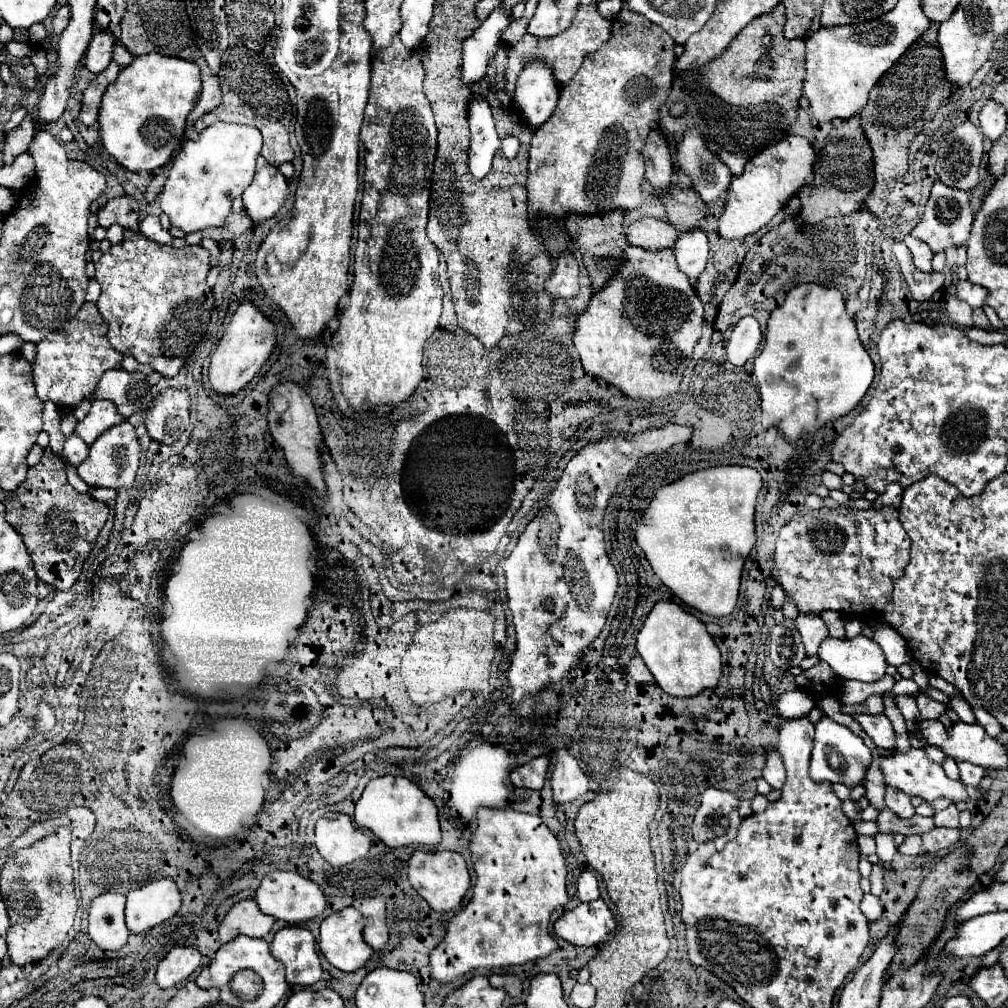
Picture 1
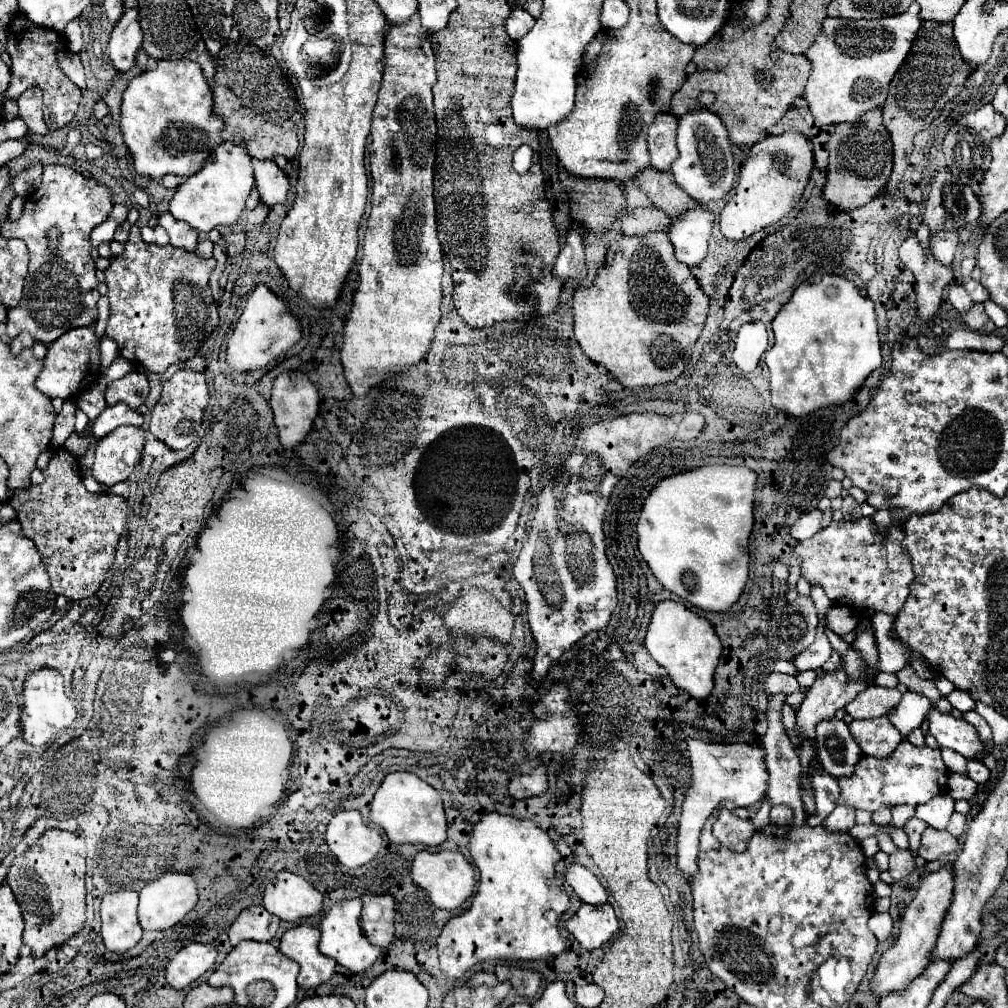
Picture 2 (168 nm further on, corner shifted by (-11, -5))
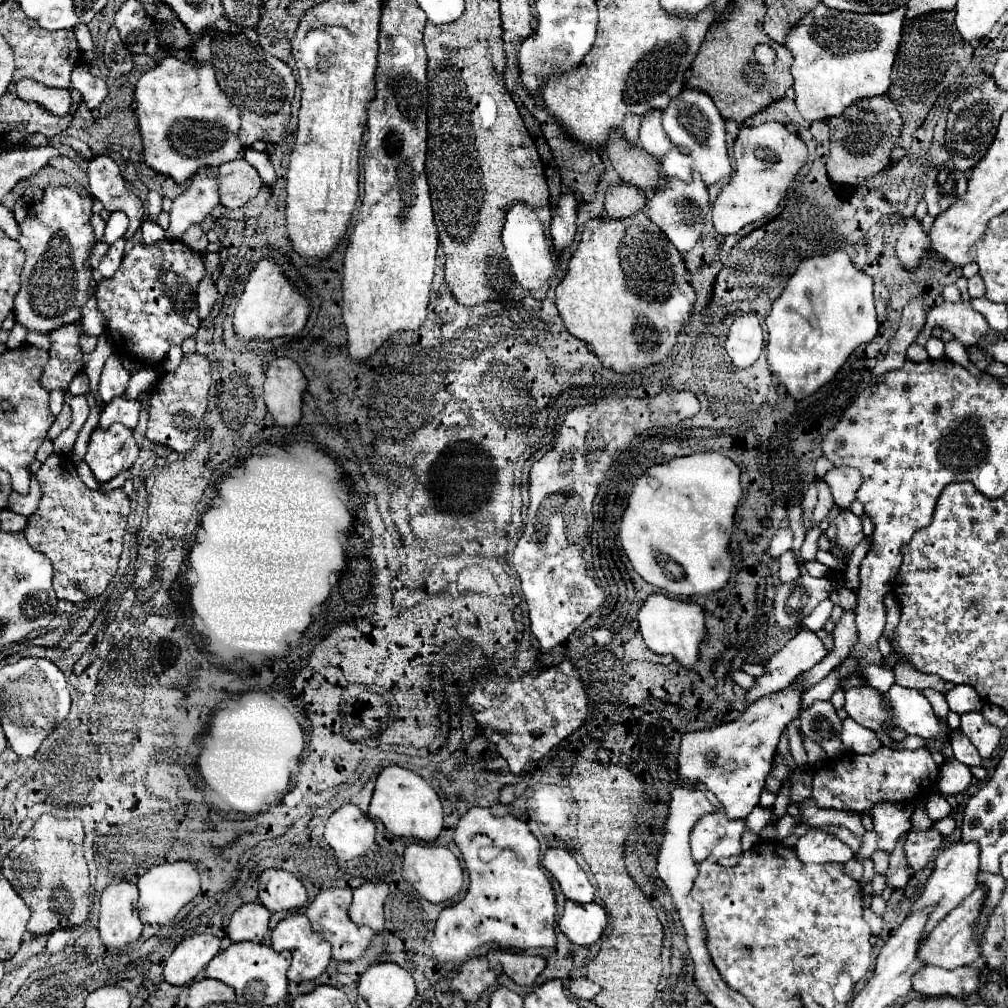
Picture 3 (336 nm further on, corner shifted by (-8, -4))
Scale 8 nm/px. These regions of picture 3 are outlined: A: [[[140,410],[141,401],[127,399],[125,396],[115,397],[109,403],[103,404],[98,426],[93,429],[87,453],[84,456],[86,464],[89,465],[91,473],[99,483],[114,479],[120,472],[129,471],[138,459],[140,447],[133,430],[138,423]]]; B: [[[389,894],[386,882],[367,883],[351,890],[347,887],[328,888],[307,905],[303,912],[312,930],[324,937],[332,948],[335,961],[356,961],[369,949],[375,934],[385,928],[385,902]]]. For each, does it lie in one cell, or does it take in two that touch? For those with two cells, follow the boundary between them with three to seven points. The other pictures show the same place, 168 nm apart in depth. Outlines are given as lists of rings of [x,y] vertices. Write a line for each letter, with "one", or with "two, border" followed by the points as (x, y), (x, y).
A: two, border (98, 426), (106, 428), (113, 422), (119, 422), (132, 430)
B: two, border (353, 890), (348, 909), (349, 918), (356, 925), (367, 925), (374, 934)

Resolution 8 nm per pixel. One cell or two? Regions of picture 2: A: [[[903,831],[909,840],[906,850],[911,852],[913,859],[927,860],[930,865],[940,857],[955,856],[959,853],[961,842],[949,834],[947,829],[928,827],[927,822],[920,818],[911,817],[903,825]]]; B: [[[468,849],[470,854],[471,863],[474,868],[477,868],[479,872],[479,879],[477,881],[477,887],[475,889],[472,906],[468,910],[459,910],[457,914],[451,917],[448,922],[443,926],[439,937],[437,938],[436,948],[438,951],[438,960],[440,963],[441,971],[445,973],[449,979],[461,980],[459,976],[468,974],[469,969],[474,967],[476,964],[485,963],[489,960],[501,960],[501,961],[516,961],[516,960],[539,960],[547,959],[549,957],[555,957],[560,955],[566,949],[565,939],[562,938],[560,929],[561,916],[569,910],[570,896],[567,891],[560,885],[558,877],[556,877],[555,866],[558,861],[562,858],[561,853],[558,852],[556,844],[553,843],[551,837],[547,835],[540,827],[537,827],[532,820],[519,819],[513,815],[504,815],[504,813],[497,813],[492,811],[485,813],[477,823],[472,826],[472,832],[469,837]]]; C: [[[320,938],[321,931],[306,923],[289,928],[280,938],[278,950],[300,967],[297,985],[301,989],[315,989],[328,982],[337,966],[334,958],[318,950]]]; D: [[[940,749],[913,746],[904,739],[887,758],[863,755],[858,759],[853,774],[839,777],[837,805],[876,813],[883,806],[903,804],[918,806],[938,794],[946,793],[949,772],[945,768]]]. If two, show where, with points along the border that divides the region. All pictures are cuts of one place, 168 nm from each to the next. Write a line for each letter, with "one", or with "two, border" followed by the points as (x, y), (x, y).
A: two, border (927, 826), (920, 835), (917, 847), (919, 859)
B: one
C: one
D: one

